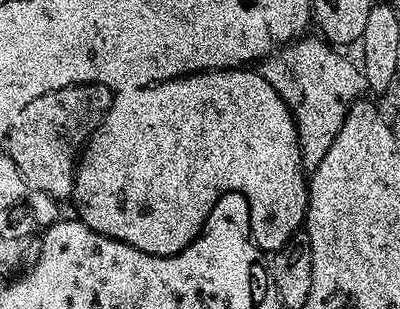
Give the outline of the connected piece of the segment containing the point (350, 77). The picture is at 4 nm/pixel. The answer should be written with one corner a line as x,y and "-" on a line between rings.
306,36
264,59
259,72
279,92
297,122
297,135
301,141
301,162
312,172
327,160
331,144
343,132
343,124
357,101
367,94
364,77
359,76
359,66
341,62
342,51
324,40

